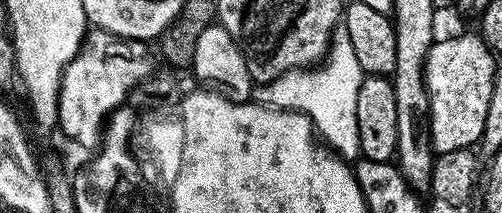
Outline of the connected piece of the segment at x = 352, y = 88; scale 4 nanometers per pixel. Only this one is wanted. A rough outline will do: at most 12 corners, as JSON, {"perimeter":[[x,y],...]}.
{"perimeter":[[345,26],[324,60],[254,86],[252,98],[302,111],[342,159],[360,156],[363,72]]}

